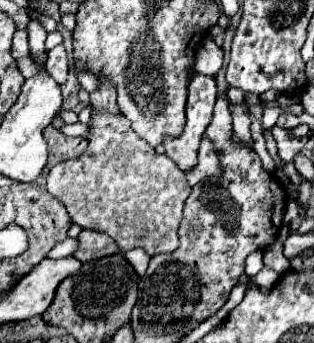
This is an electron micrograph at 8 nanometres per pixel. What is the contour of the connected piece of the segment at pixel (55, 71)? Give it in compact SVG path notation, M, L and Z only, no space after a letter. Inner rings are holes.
M62 44L48 52L46 70L60 86L66 82L66 78L68 78L68 56L66 56L66 50Z

